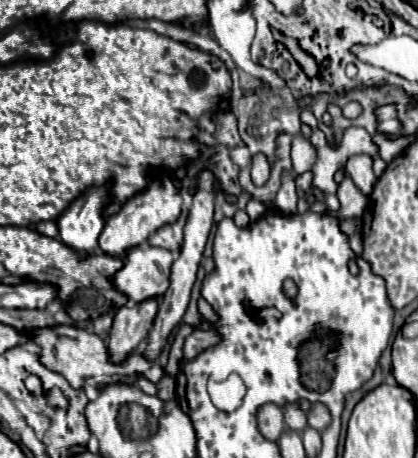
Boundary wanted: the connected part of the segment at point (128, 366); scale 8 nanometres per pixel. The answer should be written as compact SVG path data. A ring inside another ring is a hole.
M75 326L41 328L41 330L33 330L31 338L35 344L39 344L43 348L41 350L43 366L63 374L73 388L83 388L85 384L91 384L97 390L103 390L109 384L137 384L139 376L145 376L147 380L157 384L163 376L163 368L159 364L155 364L153 360L147 360L147 364L145 364L145 356L137 354L137 352L129 354L123 362L113 364L109 360L109 350L107 350L105 342L99 336L95 336L93 332L87 332L83 328L75 328Z

